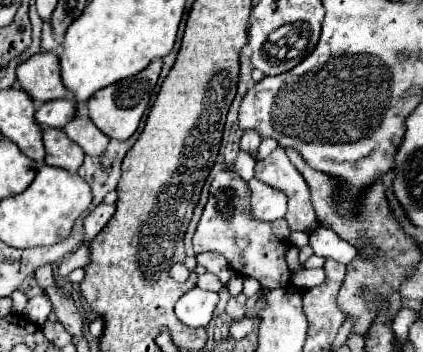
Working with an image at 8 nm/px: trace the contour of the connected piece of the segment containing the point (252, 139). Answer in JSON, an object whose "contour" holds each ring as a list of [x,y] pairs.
{"contour":[[[249,129],[249,131],[245,131],[245,133],[243,133],[243,137],[241,137],[241,151],[245,151],[245,153],[249,153],[249,155],[251,155],[251,153],[255,153],[255,151],[257,151],[259,143],[261,143],[261,139],[259,139],[257,131]]]}

